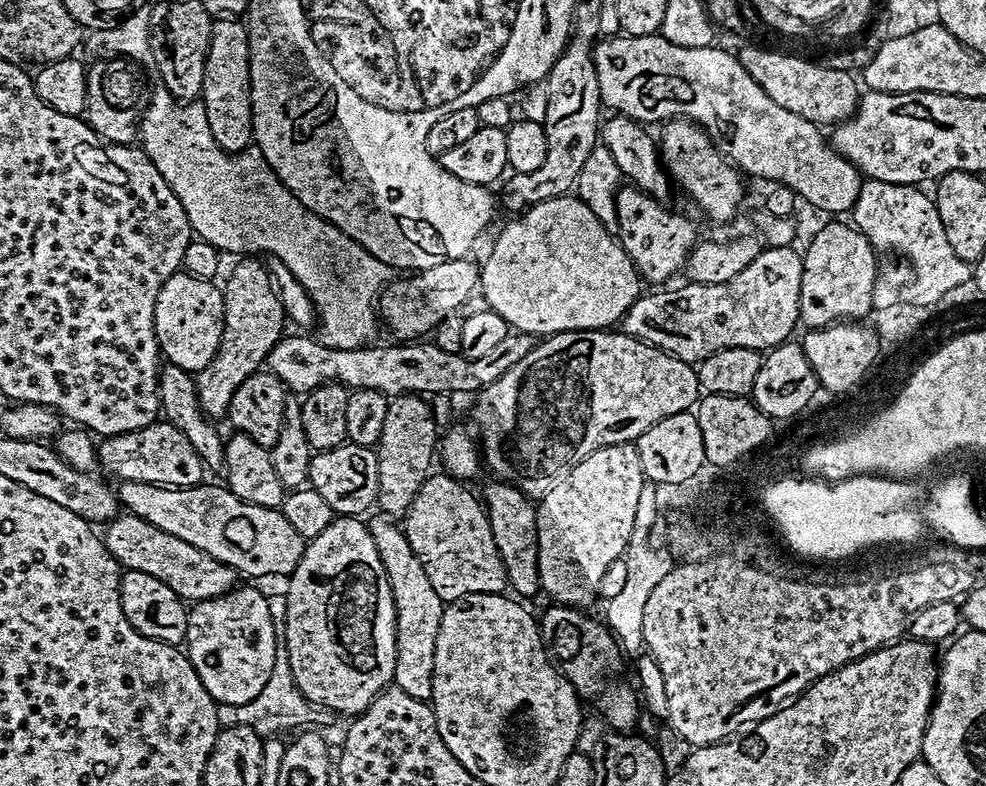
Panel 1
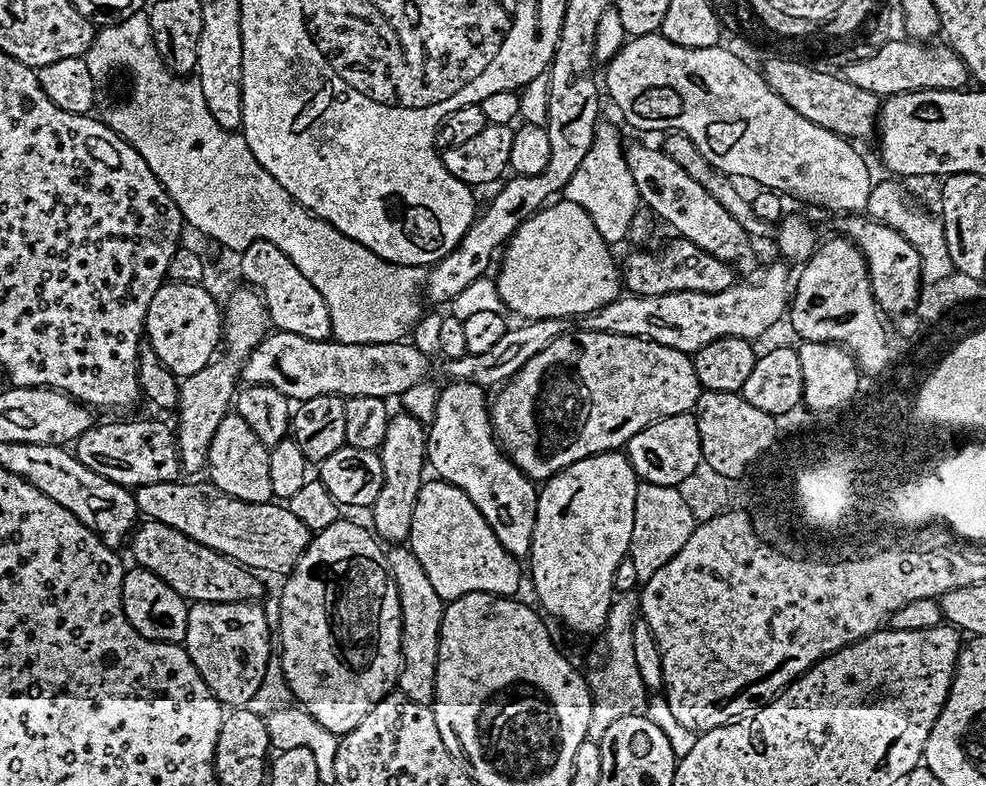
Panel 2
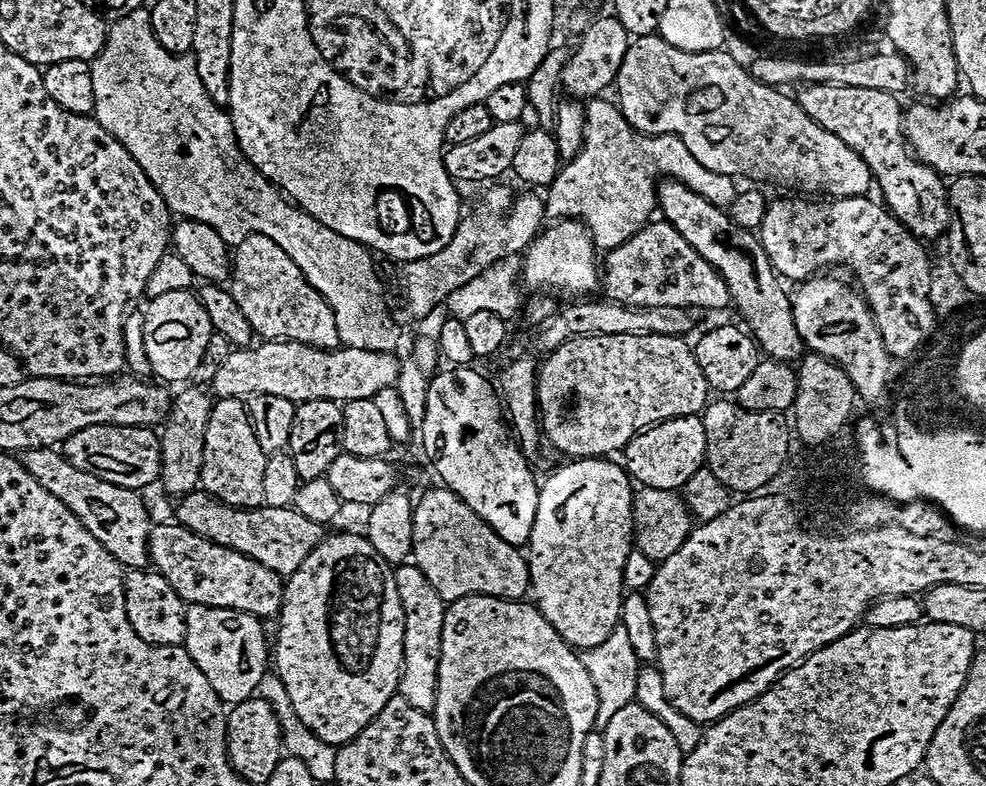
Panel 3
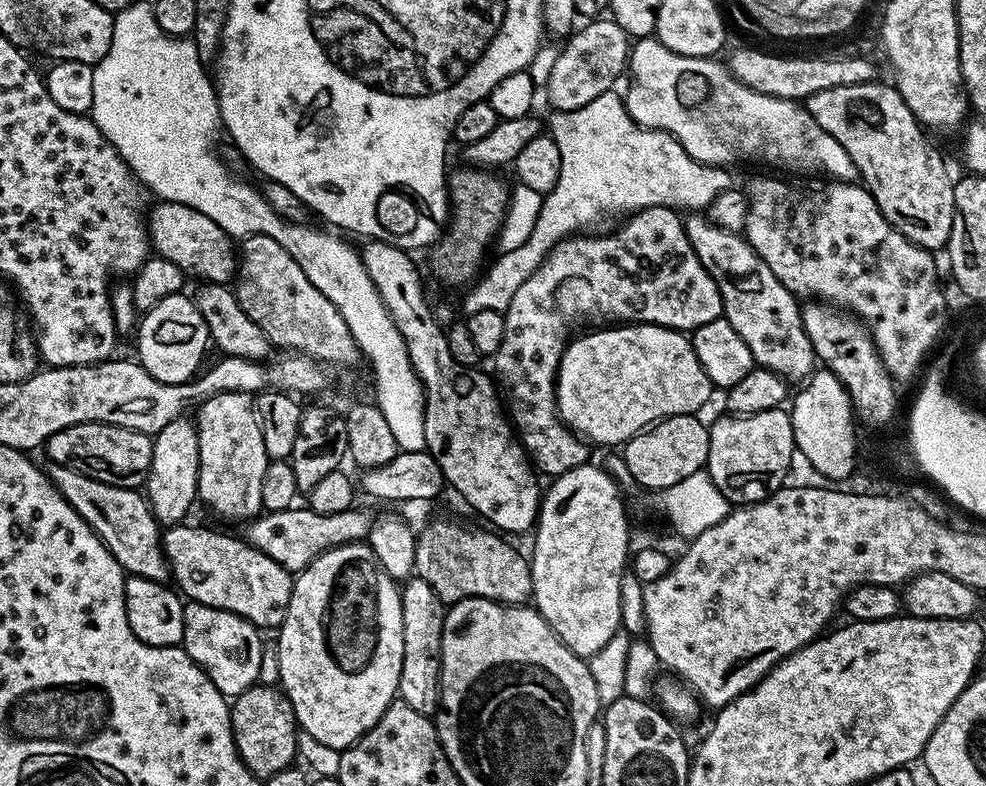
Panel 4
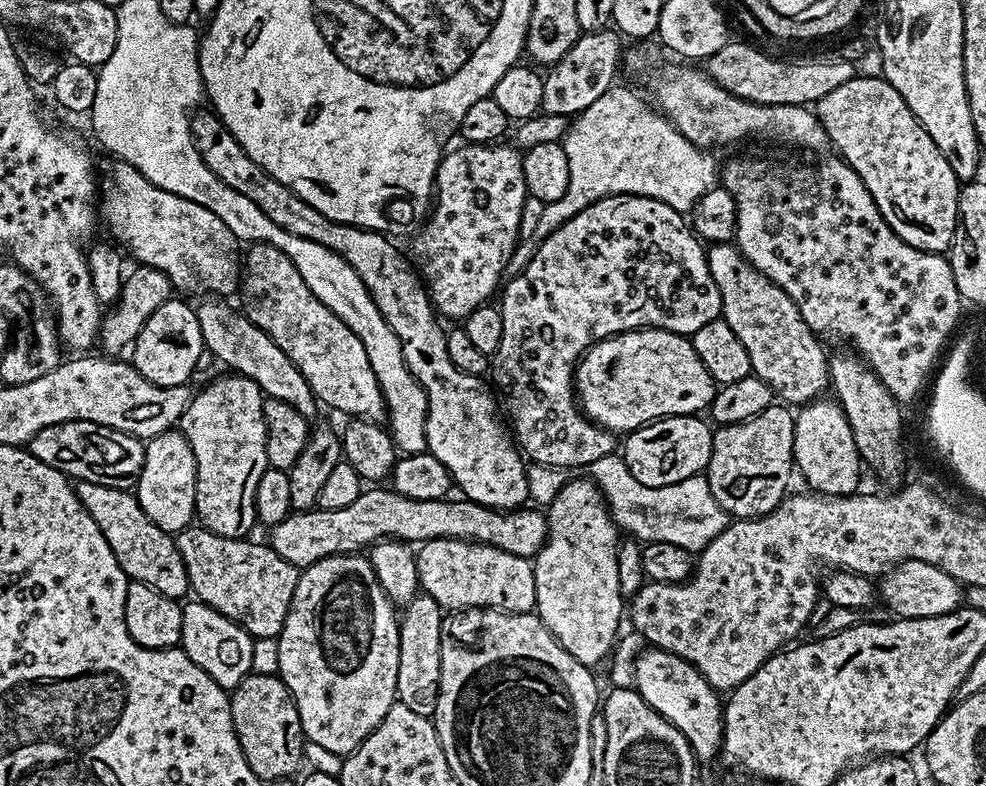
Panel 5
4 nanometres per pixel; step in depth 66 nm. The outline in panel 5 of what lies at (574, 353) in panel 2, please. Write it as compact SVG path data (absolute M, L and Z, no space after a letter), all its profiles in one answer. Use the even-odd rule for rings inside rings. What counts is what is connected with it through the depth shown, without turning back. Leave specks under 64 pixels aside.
M637 328L635 332L623 332L617 336L611 336L605 340L600 340L592 344L580 357L576 364L576 375L574 377L574 395L578 401L578 407L593 424L599 424L600 427L608 429L613 434L627 434L634 431L635 428L641 428L644 424L651 424L653 420L661 420L667 416L694 416L704 411L711 405L716 397L717 383L702 366L702 358L694 350L691 339L686 336L680 336L676 332L667 332L661 328Z

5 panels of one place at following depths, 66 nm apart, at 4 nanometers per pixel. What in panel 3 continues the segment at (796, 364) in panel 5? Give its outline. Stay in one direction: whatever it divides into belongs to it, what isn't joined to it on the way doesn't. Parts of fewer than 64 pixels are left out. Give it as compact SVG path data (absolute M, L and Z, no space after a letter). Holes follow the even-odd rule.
M671 178L657 185L657 205L663 219L672 224L682 238L690 242L700 257L710 262L726 282L729 301L742 314L745 327L761 351L784 363L799 361L806 347L796 330L791 312L791 297L782 288L779 275L766 257L759 237L749 228L738 226L725 209L710 203L700 194Z

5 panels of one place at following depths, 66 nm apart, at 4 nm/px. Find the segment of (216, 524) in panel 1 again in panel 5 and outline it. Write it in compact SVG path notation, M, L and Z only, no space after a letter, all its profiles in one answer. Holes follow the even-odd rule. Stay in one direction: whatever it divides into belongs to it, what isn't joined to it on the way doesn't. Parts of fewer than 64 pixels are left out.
M388 486L368 489L361 491L358 502L350 502L350 506L342 506L342 510L320 508L293 511L270 528L270 546L279 556L286 558L286 562L303 570L327 556L356 554L387 539L401 542L472 540L476 544L489 544L498 550L506 550L515 556L532 558L548 538L548 517L532 506L500 511L467 498L415 500L392 491Z

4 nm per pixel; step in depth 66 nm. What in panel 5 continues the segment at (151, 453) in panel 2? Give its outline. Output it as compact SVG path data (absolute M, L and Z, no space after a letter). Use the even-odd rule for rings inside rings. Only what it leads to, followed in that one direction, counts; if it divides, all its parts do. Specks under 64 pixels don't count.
M71 420L38 430L26 448L34 458L46 462L46 466L54 466L54 470L73 481L85 480L98 486L132 490L142 474L144 445L145 441L139 436L131 436L122 430L114 430L98 422Z

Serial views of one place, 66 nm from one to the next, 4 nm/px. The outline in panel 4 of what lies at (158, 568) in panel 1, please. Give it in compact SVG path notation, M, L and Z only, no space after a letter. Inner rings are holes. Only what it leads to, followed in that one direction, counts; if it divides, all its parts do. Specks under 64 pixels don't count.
M184 522L173 524L162 532L164 555L168 558L171 579L176 579L175 587L193 604L233 612L261 630L279 629L290 606L293 573L274 562L274 558L262 554L247 539L240 537L239 540L212 528L187 528L186 525Z

